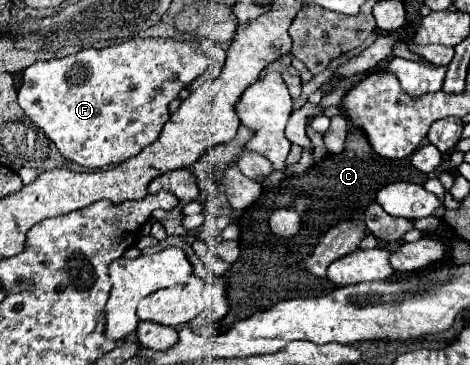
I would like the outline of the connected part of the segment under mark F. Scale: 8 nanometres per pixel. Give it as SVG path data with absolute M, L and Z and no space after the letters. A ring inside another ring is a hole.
M152 37L130 39L104 49L86 49L64 59L36 61L24 71L18 103L24 113L44 129L66 159L88 169L100 169L118 165L154 143L170 117L168 105L208 67L210 59L196 41Z

